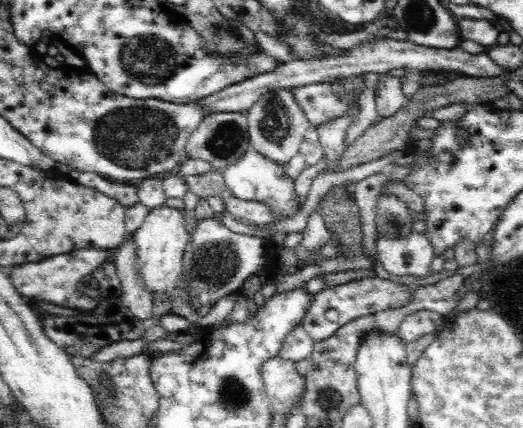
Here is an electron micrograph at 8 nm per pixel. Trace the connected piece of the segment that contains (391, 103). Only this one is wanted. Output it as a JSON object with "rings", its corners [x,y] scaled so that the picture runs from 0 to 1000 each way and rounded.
{"rings":[[[742,173],[727,175],[717,217],[723,278],[750,273],[778,241],[778,227],[769,217],[765,187]]]}

